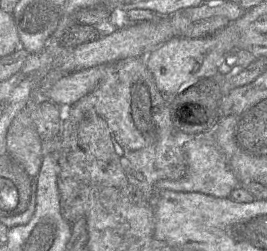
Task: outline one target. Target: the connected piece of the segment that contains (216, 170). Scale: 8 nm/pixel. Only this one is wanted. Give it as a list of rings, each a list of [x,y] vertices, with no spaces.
[[[175,132],[177,140],[182,146],[186,160],[186,174],[178,180],[161,180],[156,183],[155,190],[171,190],[175,192],[198,192],[218,198],[228,198],[233,189],[240,183],[232,172],[228,161],[211,137],[211,134],[186,134]]]

